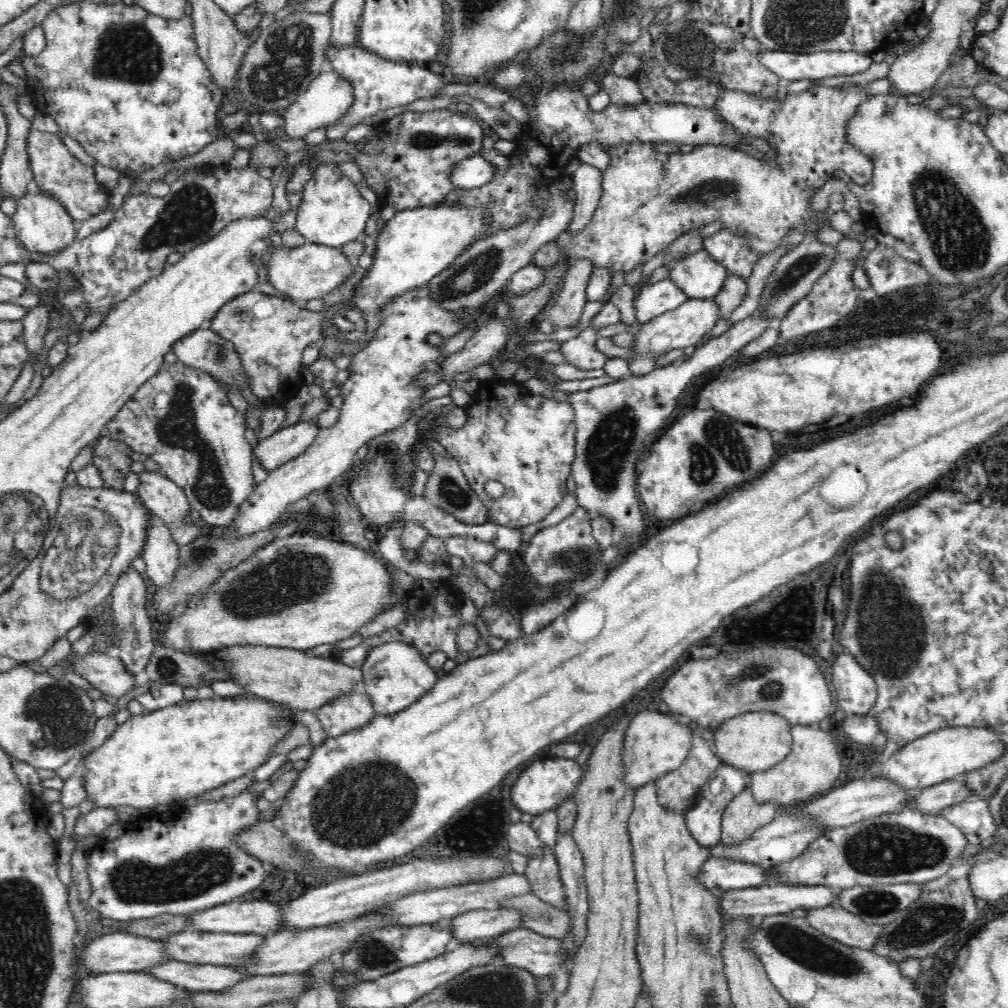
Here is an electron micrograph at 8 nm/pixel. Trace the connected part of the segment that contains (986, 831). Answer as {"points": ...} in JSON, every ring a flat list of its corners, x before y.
{"points":[[972,798,943,808,940,811,946,820,960,828,971,846,985,843,996,834,996,825,984,798]]}

